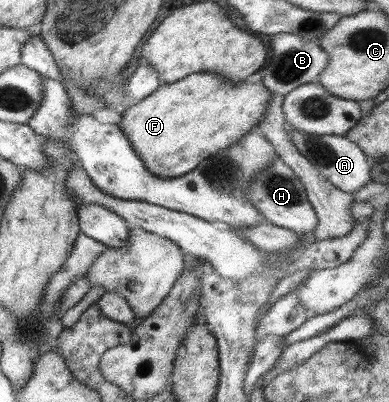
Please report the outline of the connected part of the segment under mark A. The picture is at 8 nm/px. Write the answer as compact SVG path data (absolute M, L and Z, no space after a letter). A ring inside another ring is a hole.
M287 126L290 143L311 163L323 178L348 195L354 195L360 186L370 182L372 164L368 156L346 136L310 135Z

